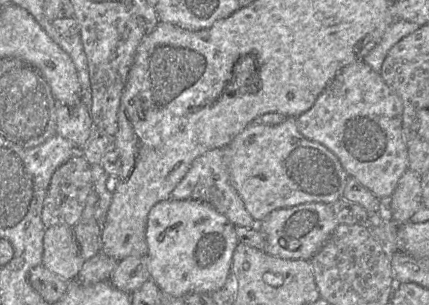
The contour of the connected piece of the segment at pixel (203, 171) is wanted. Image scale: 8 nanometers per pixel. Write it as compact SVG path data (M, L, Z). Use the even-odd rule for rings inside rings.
M223 148L210 150L197 157L191 164L184 178L171 193L174 200L195 200L207 203L224 215L235 226L253 228L254 219L232 185Z

